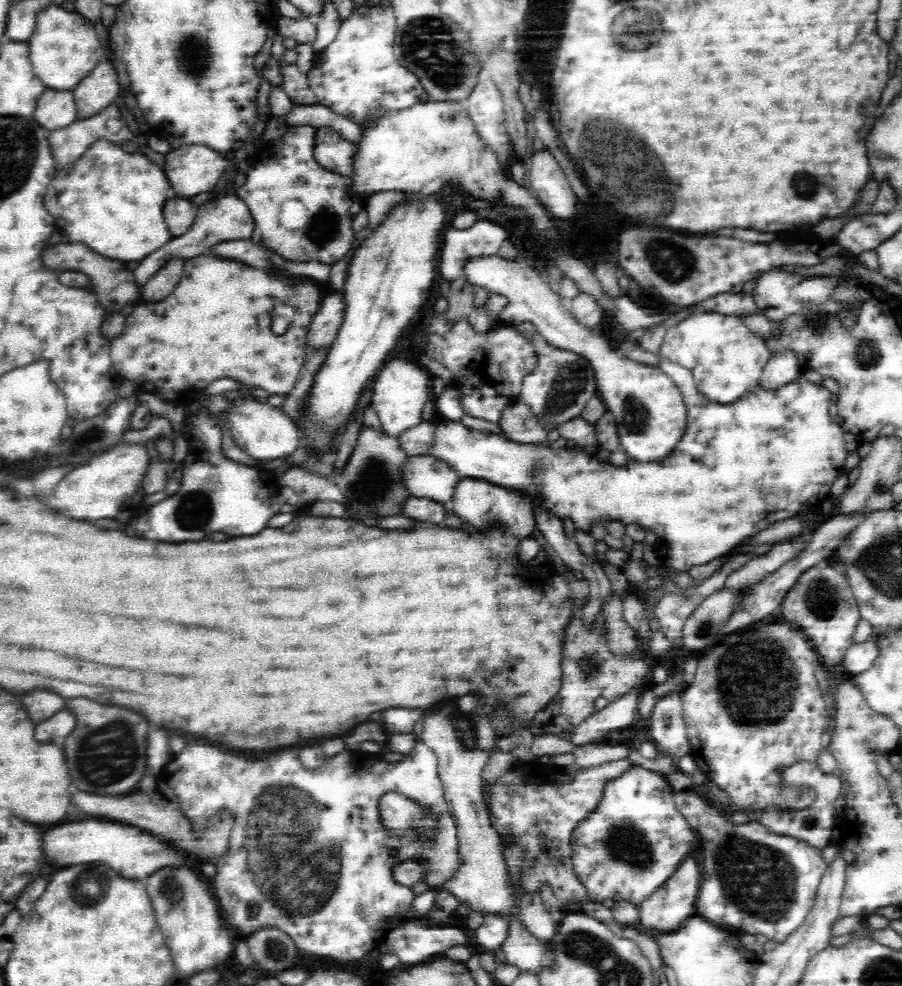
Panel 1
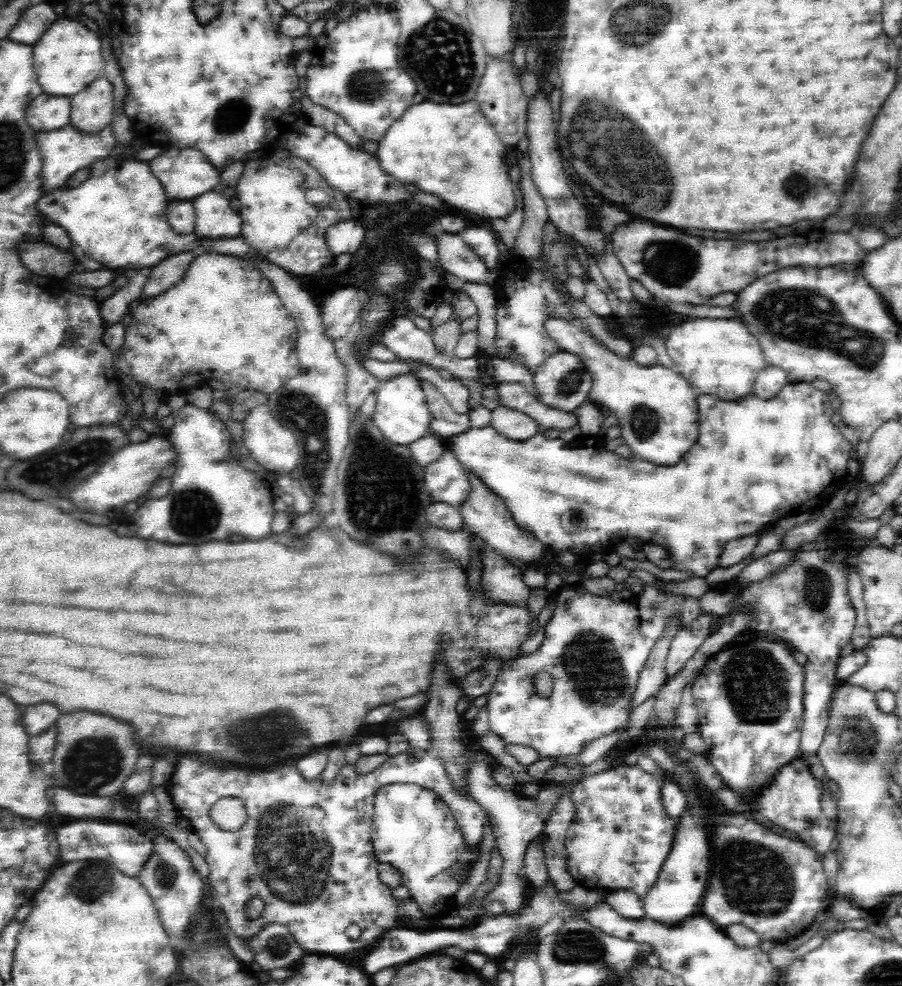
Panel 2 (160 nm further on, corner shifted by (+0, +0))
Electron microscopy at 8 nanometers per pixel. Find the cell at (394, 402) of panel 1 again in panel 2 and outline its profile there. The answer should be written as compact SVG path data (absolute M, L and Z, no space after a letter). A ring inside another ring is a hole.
M408 373L391 377L375 390L377 405L372 419L381 434L392 444L410 447L414 441L422 440L431 431L430 412L422 392L420 380Z

